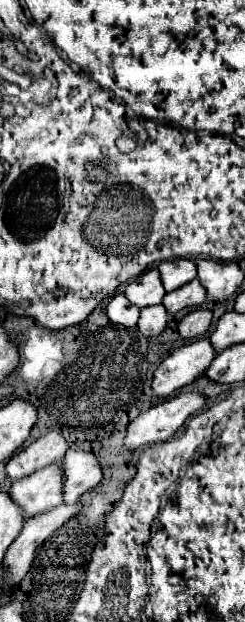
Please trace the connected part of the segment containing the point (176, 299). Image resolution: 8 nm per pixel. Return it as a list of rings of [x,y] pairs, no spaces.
[[[194,279],[190,283],[186,283],[184,287],[176,289],[176,291],[170,291],[164,295],[162,299],[162,305],[166,307],[168,313],[176,313],[180,309],[186,309],[186,307],[198,307],[206,301],[206,291],[202,289],[202,285]]]

